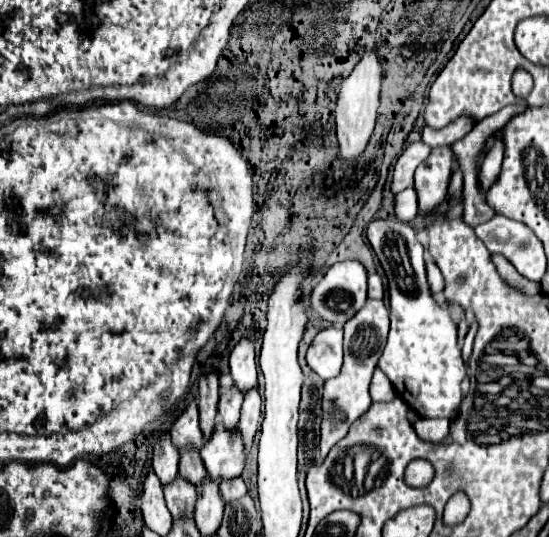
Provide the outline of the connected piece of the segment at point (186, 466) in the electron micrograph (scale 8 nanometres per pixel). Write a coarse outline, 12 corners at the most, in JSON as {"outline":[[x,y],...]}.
{"outline":[[185,451],[179,475],[191,485],[201,485],[207,471],[199,451]]}

